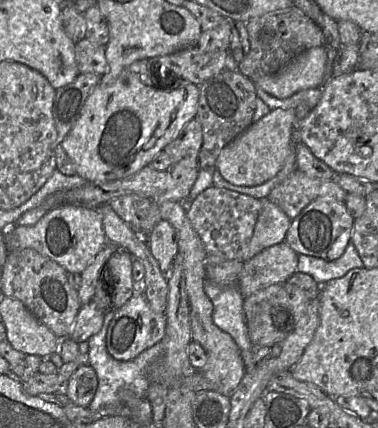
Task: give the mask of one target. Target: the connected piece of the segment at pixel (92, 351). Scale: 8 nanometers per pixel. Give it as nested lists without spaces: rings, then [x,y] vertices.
[[[110,307],[110,309],[105,312],[103,324],[99,332],[91,336],[87,342],[78,343],[79,352],[87,355],[88,363],[94,369],[98,380],[96,393],[88,406],[94,411],[99,411],[103,408],[125,408],[125,406],[120,404],[119,390],[124,386],[129,386],[138,378],[147,378],[147,370],[161,356],[164,349],[163,343],[160,341],[130,361],[114,359],[106,348],[106,333],[116,311],[116,309]]]

